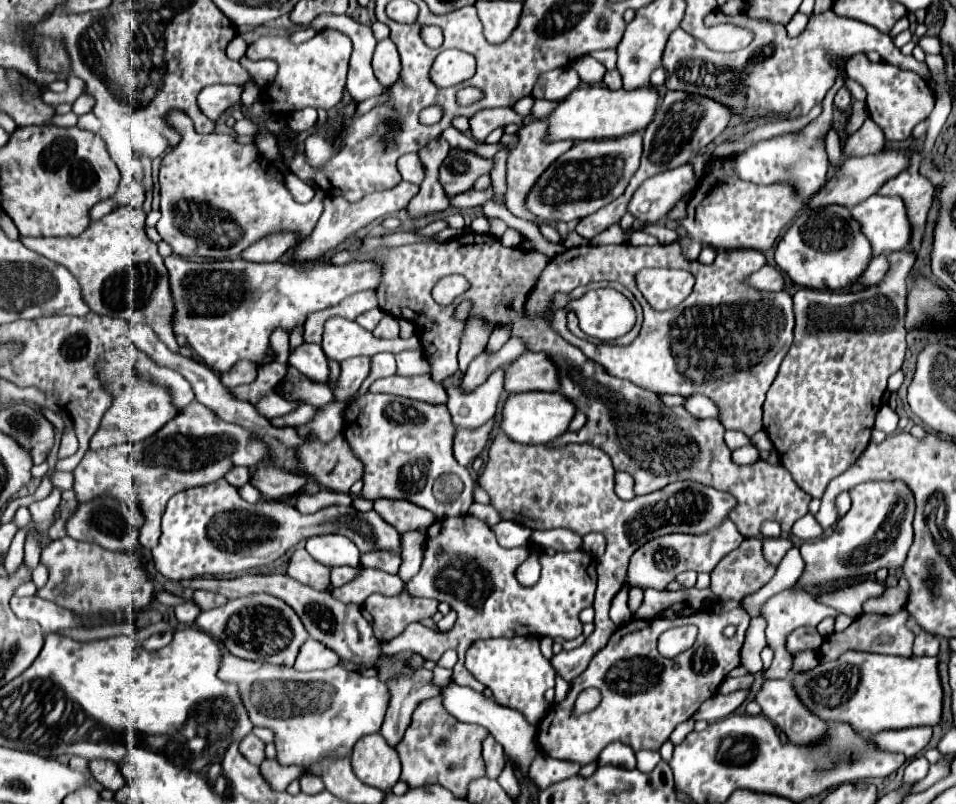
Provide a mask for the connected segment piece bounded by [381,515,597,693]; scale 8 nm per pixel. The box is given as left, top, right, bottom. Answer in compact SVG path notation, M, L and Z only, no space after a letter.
M473 515L437 519L427 529L423 565L419 573L407 583L407 591L415 597L431 597L449 603L451 609L457 611L457 623L451 631L445 633L428 628L420 622L410 623L399 637L381 643L383 653L397 655L401 651L411 651L423 659L437 661L447 649L455 649L459 661L453 667L453 683L467 685L481 693L485 685L479 683L463 665L465 651L469 649L471 641L515 635L575 639L581 635L583 623L579 621L579 613L593 605L597 585L595 557L583 549L575 553L557 553L553 557L541 551L541 579L535 587L527 589L517 583L515 569L527 557L531 557L531 553L533 549L529 545L503 549L497 543L491 527Z

